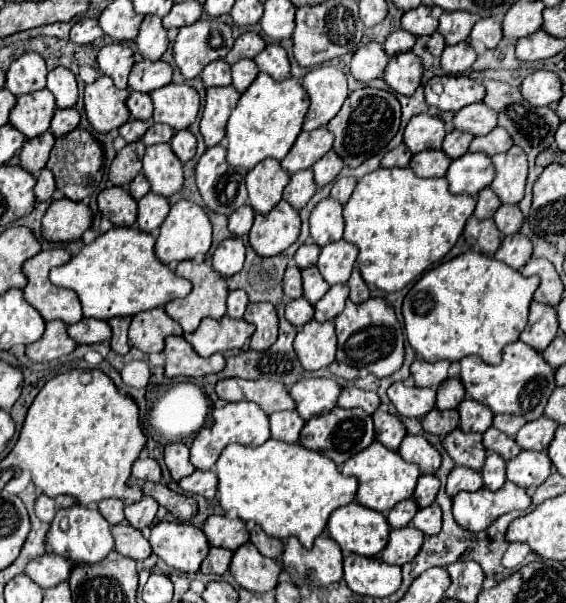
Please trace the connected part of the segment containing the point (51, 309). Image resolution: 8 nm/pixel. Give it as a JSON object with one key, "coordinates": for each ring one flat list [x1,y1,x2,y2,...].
{"coordinates":[[64,247,58,249,50,249,50,251,40,251,38,255,30,257,24,265,22,265,22,273,28,279,28,285,24,287,24,299,44,317,44,321,52,321,52,319,60,319,66,325,72,325,76,321,82,319,82,309,80,309,80,301,78,297,70,291,70,289,60,289,56,285,50,283,48,279,48,271,56,265,64,265,70,261,70,251]]}

